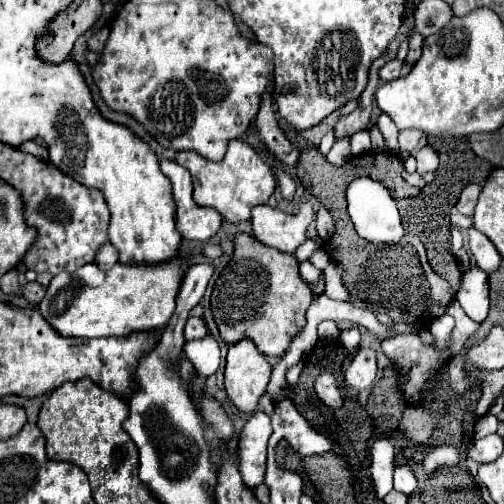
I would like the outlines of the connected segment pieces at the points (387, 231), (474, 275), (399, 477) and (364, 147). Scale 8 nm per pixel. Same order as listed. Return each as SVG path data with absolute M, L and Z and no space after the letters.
M359 177L347 187L347 211L349 217L355 225L355 231L359 237L371 241L371 243L381 243L381 245L395 245L405 237L405 229L401 225L401 217L397 211L397 203L391 197L389 189L385 189L381 183L369 179L369 177Z
M471 267L463 273L463 285L457 291L455 299L461 303L465 313L481 323L489 311L489 279L479 267Z
M399 465L395 469L395 489L405 493L405 495L411 495L417 487L417 477L413 473L413 469L409 465Z
M359 131L359 133L355 133L355 137L351 137L351 151L353 151L353 155L365 153L369 149L371 149L371 143L369 143L369 133L367 131Z

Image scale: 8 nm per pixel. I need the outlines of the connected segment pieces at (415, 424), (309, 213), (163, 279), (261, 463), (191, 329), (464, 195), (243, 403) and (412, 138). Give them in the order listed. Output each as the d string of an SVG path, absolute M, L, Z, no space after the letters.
M407 407L399 429L417 443L425 443L435 427L435 419L431 411L421 411L419 407Z
M305 203L297 215L285 215L269 205L257 205L251 215L255 237L263 245L289 255L293 255L297 247L305 243L307 225L313 221L313 209L309 203Z
M177 255L155 265L115 263L109 271L97 263L87 263L73 273L69 287L67 273L55 275L39 309L45 321L65 337L121 337L133 331L159 329L175 313L175 301L191 259L193 255Z
M257 411L239 433L241 477L247 487L257 487L265 479L267 469L267 439L271 435L271 419L267 413Z
M189 317L185 325L185 341L195 341L205 337L205 323L199 317Z
M468 184L460 194L456 208L466 216L472 216L478 202L482 187L478 184Z
M251 339L229 347L225 367L225 391L243 413L253 413L271 379L271 365Z
M411 129L411 131L403 131L401 135L399 135L399 151L407 151L407 153L411 153L417 145L419 145L419 139L423 137L423 133L421 131L415 131L415 129Z

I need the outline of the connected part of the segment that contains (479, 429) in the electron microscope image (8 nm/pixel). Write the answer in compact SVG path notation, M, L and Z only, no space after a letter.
M487 413L487 415L483 415L479 421L477 421L477 425L475 425L475 439L481 439L481 437L485 437L485 435L489 435L489 433L495 433L497 431L497 417L495 415L491 415L491 413Z

